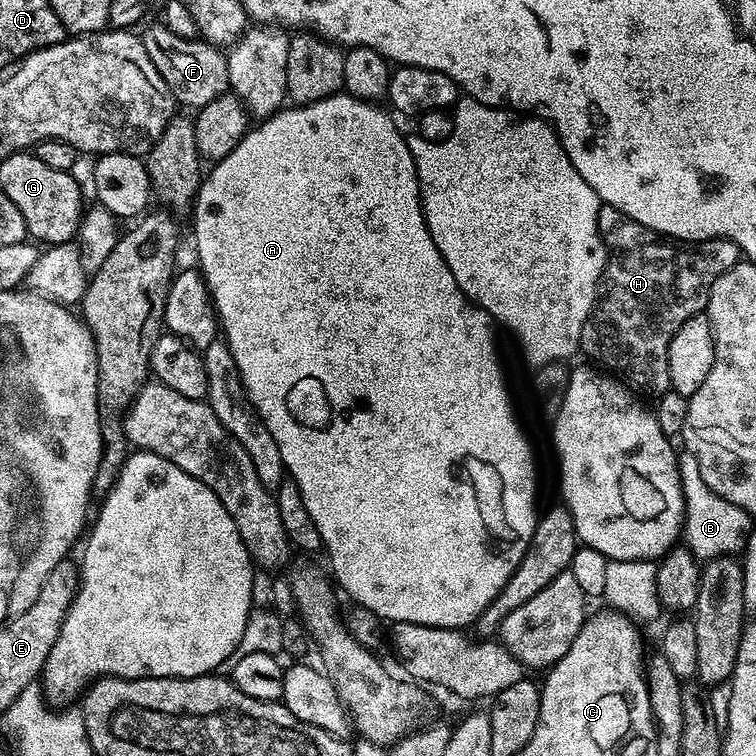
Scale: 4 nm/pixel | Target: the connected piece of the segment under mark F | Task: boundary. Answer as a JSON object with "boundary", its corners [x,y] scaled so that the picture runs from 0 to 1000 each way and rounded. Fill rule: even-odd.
{"boundary":[[[206,29],[188,42],[193,66],[198,71],[198,82],[217,104],[217,112],[234,139],[245,138],[249,146],[263,146],[272,135],[283,135],[283,130],[298,126],[302,115],[302,81],[298,70],[287,62],[266,56],[263,52],[247,53],[235,50],[216,29]]]}

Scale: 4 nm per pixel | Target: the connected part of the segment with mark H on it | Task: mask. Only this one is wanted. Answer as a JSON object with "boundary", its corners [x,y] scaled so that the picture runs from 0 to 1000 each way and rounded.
{"boundary":[[[803,272],[795,274],[791,283],[791,304],[804,331],[804,344],[799,348],[796,385],[787,407],[770,431],[767,466],[778,470],[784,476],[779,476],[784,483],[808,495],[820,507],[829,508],[837,520],[848,525],[872,526],[889,512],[884,464],[897,431],[935,409],[944,373],[956,360],[964,360],[972,349],[980,348],[979,327],[964,317],[901,320],[886,312],[874,312],[872,307],[839,294],[817,276]]]}

